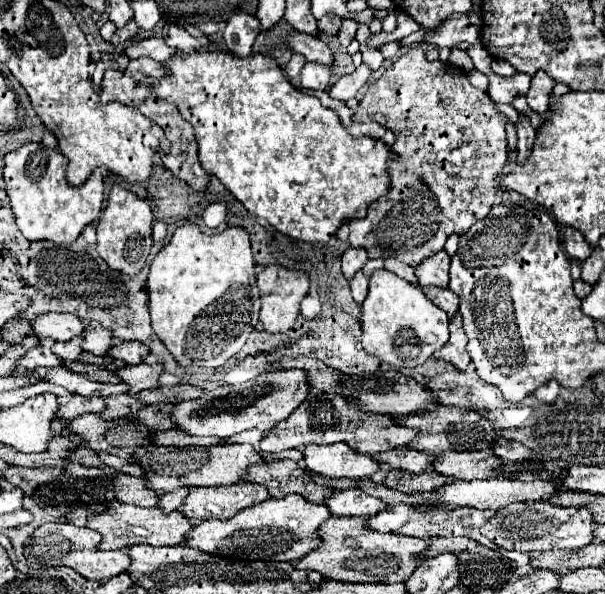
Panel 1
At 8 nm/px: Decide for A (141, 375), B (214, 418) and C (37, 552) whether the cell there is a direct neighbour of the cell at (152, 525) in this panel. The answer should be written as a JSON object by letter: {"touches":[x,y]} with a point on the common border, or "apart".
{"A":"apart","B":"apart","C":{"touches":[100,540]}}

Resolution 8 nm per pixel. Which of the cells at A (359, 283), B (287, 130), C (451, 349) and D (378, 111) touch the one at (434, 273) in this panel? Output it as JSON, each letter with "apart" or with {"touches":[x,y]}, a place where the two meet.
{"A":"apart","B":"apart","C":"apart","D":{"touches":[428,256]}}

